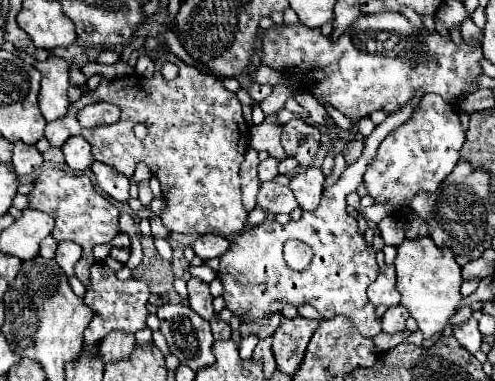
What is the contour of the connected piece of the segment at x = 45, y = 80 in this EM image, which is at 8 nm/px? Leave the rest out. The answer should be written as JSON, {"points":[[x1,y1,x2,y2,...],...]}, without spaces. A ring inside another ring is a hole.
{"points":[[48,57,44,63,34,63,34,67,42,73,42,87,40,87,40,111,44,119,56,121,66,115,68,111,68,63,62,57]]}

